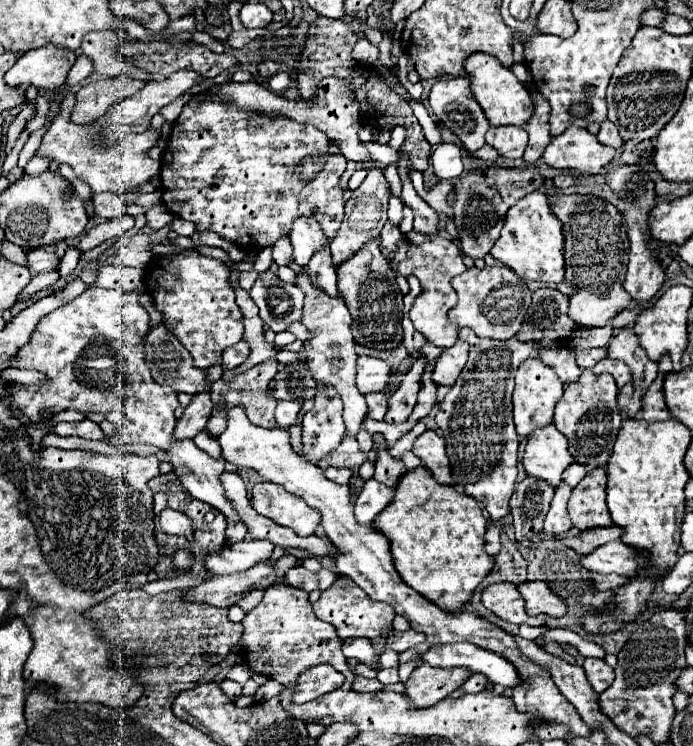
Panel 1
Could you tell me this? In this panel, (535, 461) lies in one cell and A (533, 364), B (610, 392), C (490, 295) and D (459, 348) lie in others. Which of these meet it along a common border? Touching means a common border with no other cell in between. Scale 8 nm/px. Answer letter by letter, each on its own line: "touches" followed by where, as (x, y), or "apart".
A: touches (539, 429)
B: touches (567, 441)
C: apart
D: apart

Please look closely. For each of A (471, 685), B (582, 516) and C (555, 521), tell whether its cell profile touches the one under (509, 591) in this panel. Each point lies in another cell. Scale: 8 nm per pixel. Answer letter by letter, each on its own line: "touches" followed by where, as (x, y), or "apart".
A: apart
B: apart
C: apart

